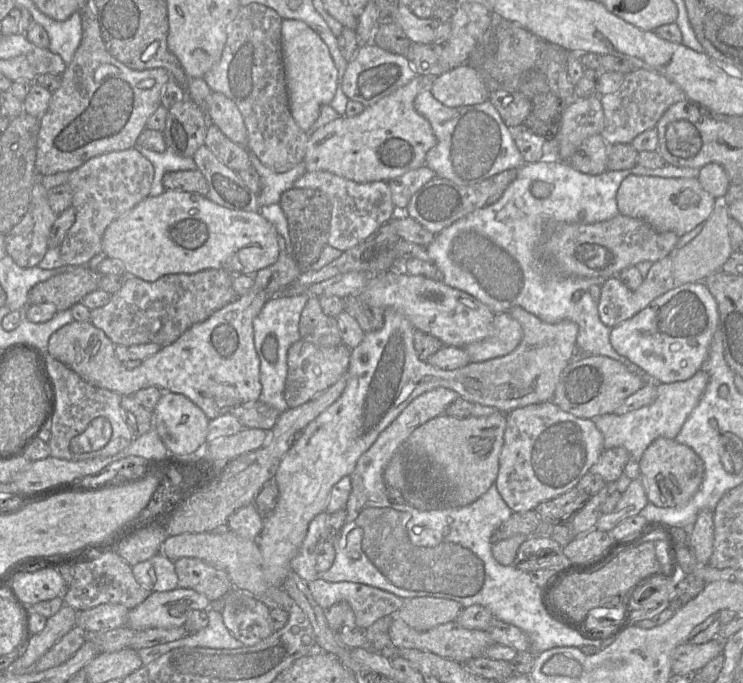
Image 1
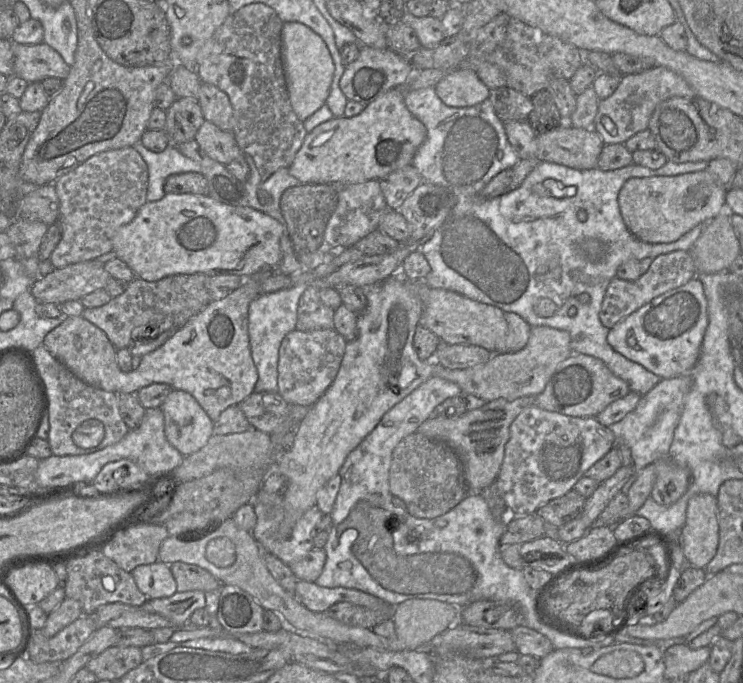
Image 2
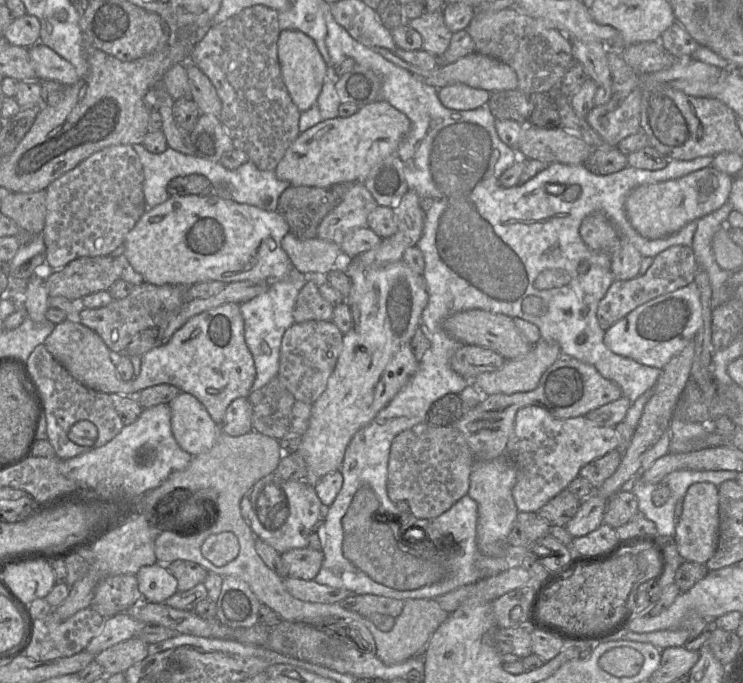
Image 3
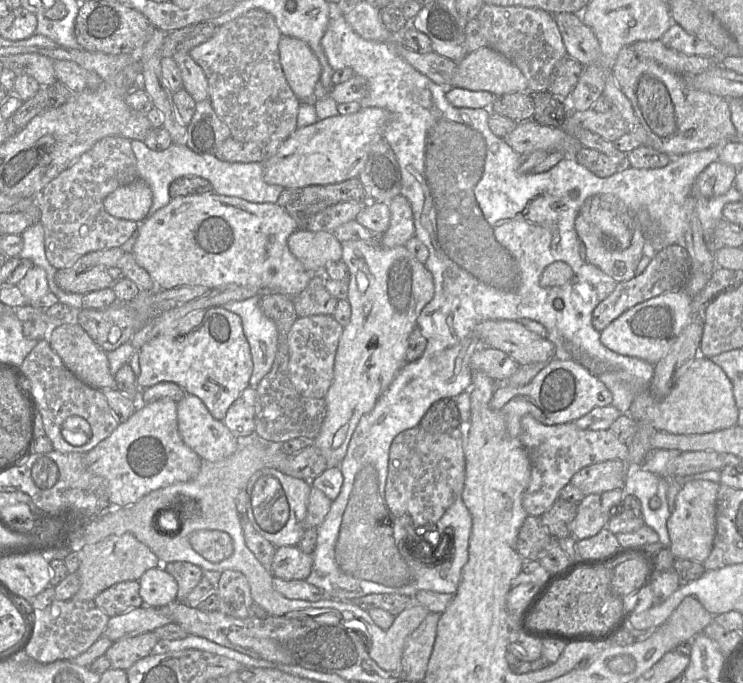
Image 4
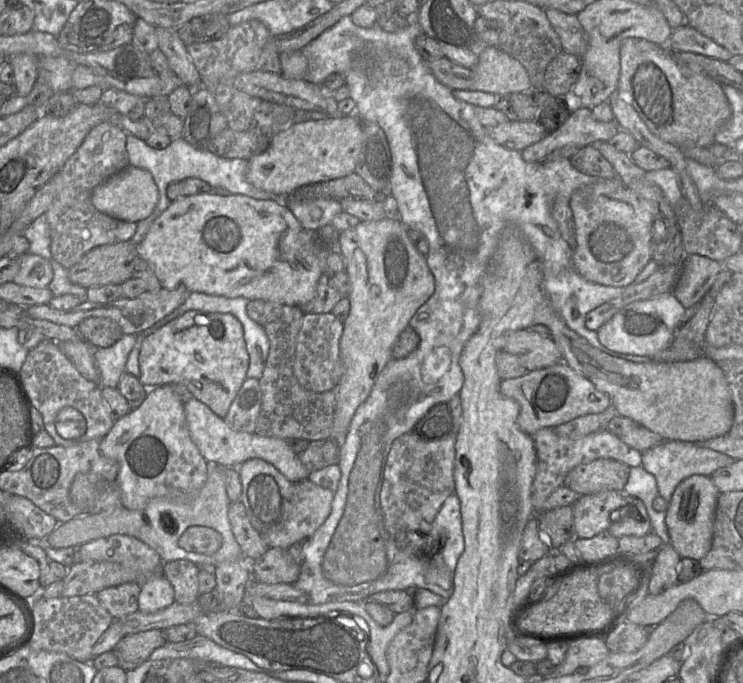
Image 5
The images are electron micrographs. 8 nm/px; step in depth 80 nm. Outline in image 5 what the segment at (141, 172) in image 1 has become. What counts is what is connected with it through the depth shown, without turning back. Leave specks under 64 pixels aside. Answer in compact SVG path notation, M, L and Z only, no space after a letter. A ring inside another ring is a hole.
M101 123L93 127L52 177L56 187L55 197L45 212L50 231L50 251L53 259L67 269L95 247L131 240L137 230L137 223L110 217L98 211L91 202L96 186L130 165L126 138L127 133L112 124Z

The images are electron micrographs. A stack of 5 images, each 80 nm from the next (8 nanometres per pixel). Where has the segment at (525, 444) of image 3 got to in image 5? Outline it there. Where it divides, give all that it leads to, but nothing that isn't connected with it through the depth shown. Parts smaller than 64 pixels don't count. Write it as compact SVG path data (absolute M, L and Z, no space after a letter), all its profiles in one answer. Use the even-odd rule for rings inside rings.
M543 428L532 435L537 454L536 475L532 485L531 500L536 512L543 511L543 504L549 495L563 485L566 475L576 466L596 459L613 459L636 467L642 465L643 453L625 444L608 429L580 438L568 438L558 435L554 428Z

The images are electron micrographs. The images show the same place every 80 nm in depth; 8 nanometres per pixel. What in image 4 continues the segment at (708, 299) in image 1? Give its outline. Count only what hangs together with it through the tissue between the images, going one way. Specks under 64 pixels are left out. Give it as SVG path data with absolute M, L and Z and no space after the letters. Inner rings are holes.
M675 290L649 299L625 311L601 331L600 341L608 349L626 356L658 363L692 321L693 297L685 290Z

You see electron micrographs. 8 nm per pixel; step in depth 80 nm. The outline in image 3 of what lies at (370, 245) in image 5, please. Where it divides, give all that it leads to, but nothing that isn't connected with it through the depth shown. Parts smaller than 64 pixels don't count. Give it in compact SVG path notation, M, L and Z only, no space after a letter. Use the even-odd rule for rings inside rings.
M402 260L378 269L351 262L344 272L351 279L351 291L346 303L352 313L353 327L343 335L343 347L335 369L327 388L312 404L308 429L296 451L306 463L305 481L313 487L325 475L340 471L346 449L356 432L372 421L417 372L419 361L412 352L411 339L421 323L422 311L429 300L423 276L412 271Z

